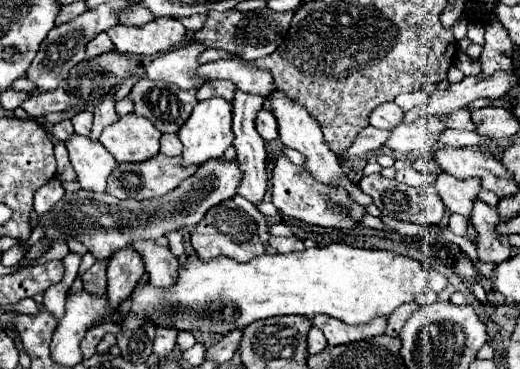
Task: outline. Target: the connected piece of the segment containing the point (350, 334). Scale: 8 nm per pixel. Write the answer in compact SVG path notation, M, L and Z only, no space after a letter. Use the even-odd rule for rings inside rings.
M316 315L316 317L312 317L312 327L318 327L326 335L328 345L336 347L336 345L354 343L354 341L370 339L370 337L384 333L386 317L376 317L366 325L346 325L346 323L340 323L338 319L332 319L328 315Z

